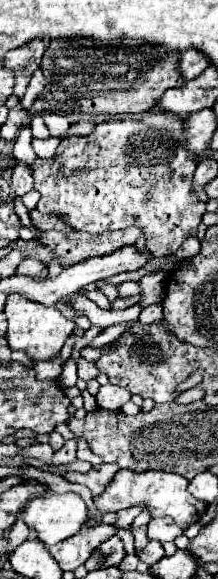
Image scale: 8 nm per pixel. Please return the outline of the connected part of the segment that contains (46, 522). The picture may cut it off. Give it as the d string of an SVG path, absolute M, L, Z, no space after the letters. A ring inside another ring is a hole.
M73 492L33 498L23 510L25 524L33 528L37 538L47 546L77 534L87 518L87 504L79 494Z

